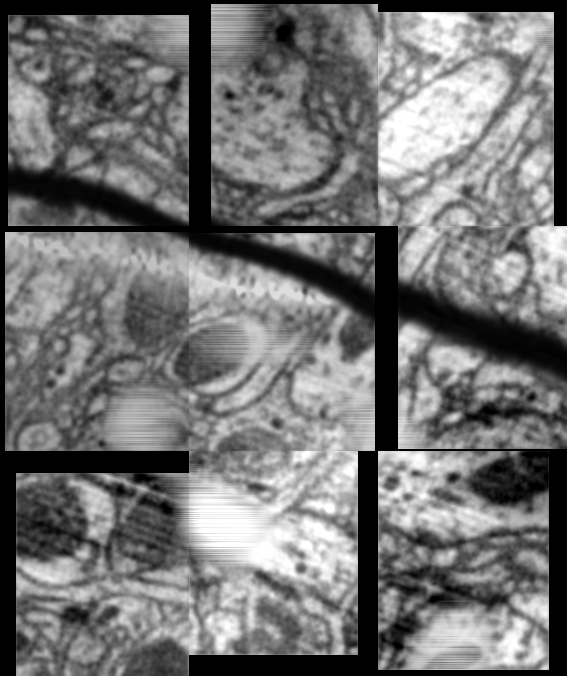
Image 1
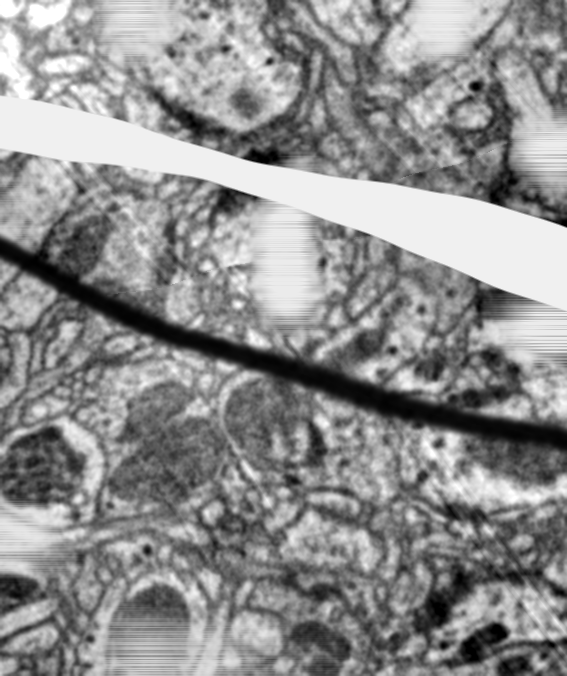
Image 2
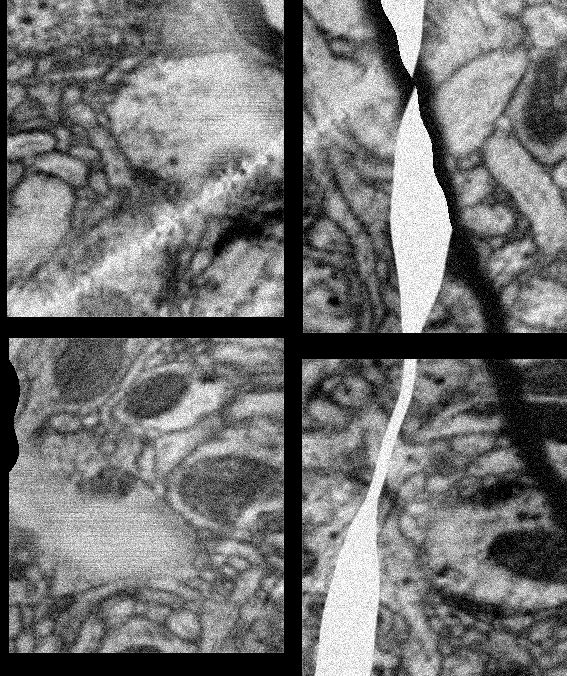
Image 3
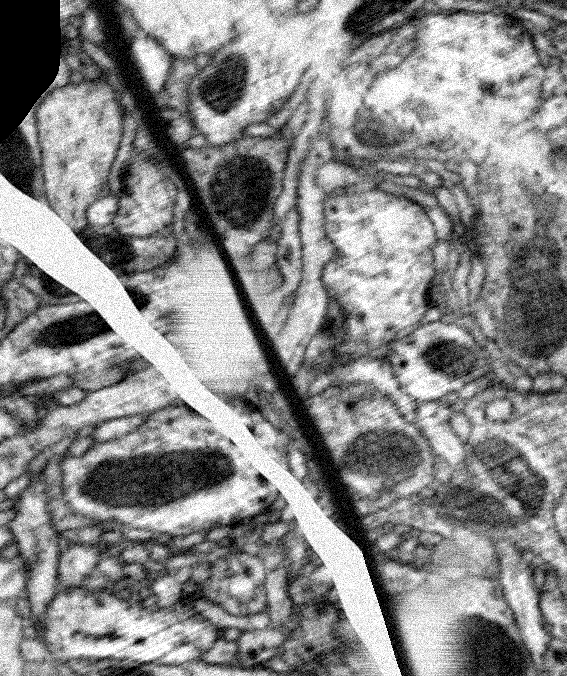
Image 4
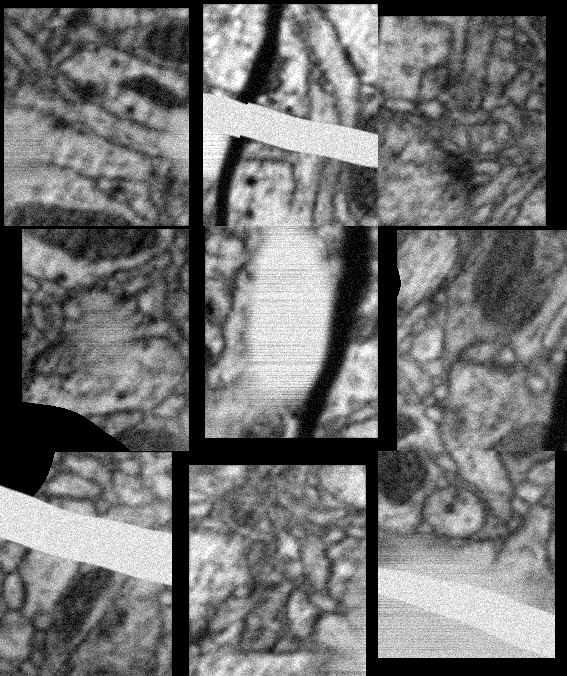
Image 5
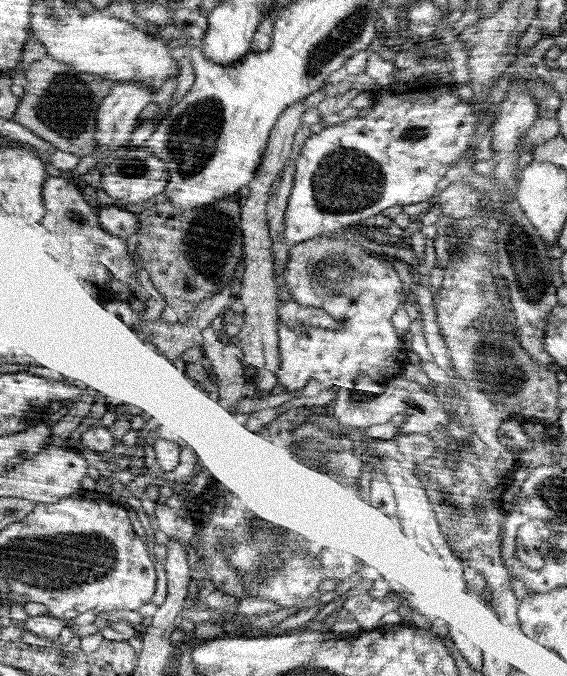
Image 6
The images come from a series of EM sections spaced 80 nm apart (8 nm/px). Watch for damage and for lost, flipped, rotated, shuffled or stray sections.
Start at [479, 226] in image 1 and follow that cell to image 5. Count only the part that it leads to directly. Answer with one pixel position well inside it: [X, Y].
[454, 511]

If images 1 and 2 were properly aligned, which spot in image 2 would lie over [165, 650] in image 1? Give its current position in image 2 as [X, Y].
[163, 602]

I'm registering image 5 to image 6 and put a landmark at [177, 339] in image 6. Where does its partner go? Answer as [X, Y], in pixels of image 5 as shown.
[519, 61]

